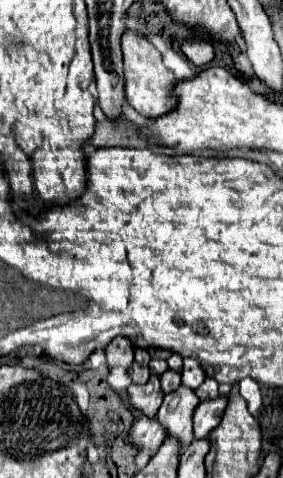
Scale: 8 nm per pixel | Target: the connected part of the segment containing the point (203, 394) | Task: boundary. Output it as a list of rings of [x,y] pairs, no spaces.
[[[207,378],[207,380],[201,384],[201,388],[195,390],[195,394],[197,394],[199,400],[213,400],[213,398],[219,396],[219,384],[217,384],[215,380],[209,380],[209,378]]]

